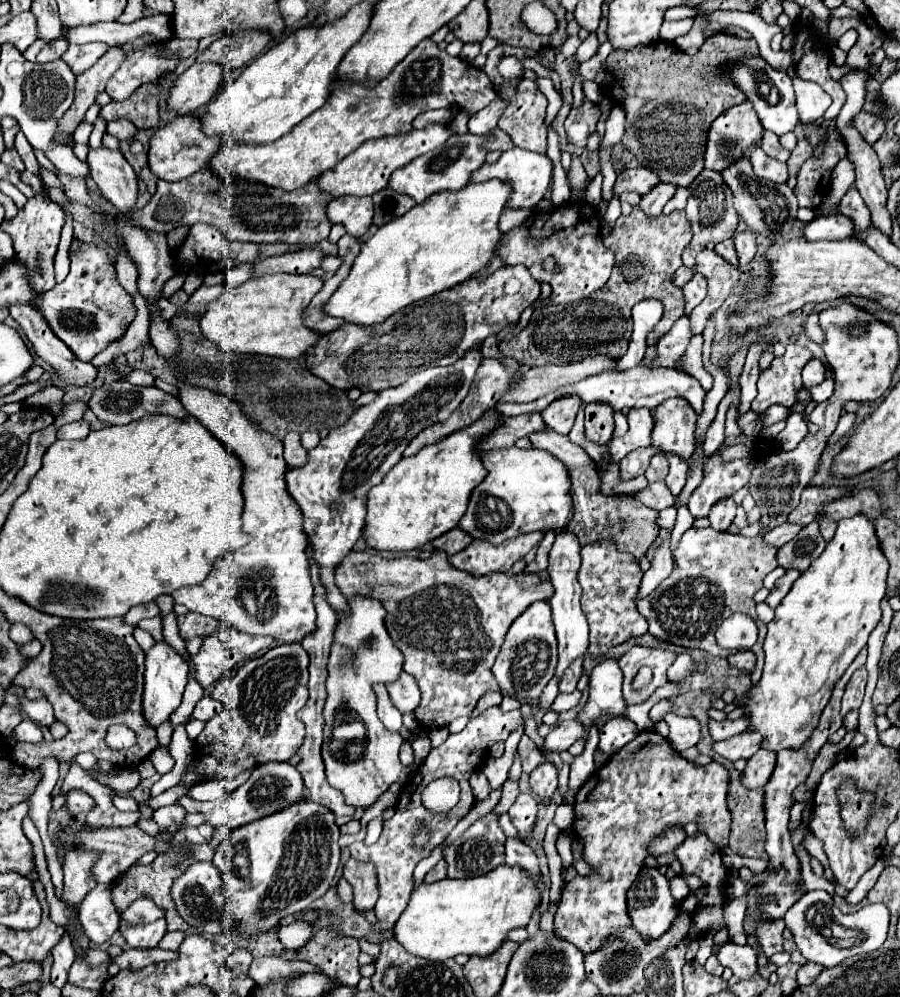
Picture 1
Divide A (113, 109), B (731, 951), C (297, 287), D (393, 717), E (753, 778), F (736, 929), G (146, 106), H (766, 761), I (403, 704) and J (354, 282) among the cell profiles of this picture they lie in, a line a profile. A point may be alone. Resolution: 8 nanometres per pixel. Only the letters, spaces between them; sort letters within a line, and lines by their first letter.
A G
B
C
D
E H
F
I
J

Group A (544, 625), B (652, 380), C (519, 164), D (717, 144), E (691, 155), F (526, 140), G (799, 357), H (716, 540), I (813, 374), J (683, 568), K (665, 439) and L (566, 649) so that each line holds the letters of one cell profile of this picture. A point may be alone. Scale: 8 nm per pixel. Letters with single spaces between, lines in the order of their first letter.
A
B
C
D
E
F
G
H J
I
K
L

